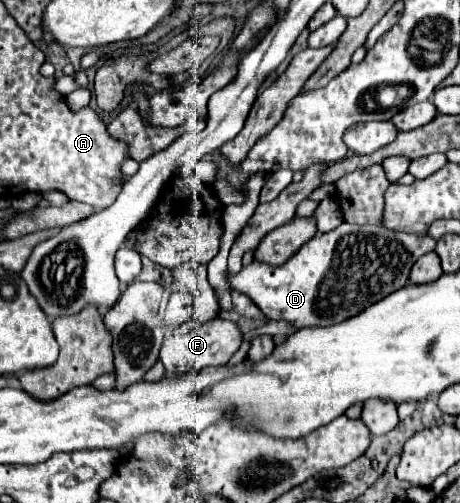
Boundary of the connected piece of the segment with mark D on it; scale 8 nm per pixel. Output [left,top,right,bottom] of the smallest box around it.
[226,222,436,328]

